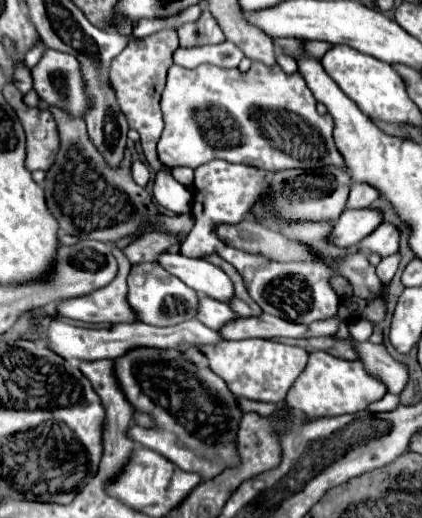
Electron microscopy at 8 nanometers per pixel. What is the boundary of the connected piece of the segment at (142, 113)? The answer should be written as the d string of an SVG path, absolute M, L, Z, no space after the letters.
M165 29L165 31L153 33L149 37L143 37L143 39L137 39L133 43L129 43L115 57L115 61L111 61L111 67L109 67L109 81L111 81L111 87L115 89L119 109L127 117L129 129L139 131L143 153L145 153L147 163L151 165L153 171L159 171L159 169L165 167L157 159L157 151L155 151L157 141L159 141L161 131L163 131L163 117L161 117L161 109L159 109L159 97L161 97L163 87L165 87L167 69L173 65L171 55L177 47L179 47L177 31L175 29Z

